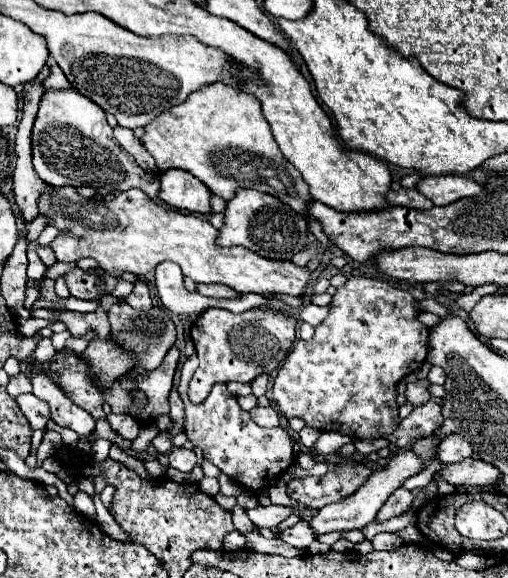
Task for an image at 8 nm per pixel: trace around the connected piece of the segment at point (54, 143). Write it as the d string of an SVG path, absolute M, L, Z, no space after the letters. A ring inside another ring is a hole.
M50 88L44 92L44 96L40 100L38 118L36 118L34 128L32 128L32 164L34 164L34 170L38 172L38 176L46 184L52 184L52 186L66 186L66 184L70 184L70 186L94 186L94 188L106 188L110 192L140 188L150 198L156 198L158 188L160 188L158 174L144 172L134 162L134 158L114 140L112 128L106 122L102 108L72 88L70 90L52 90Z

